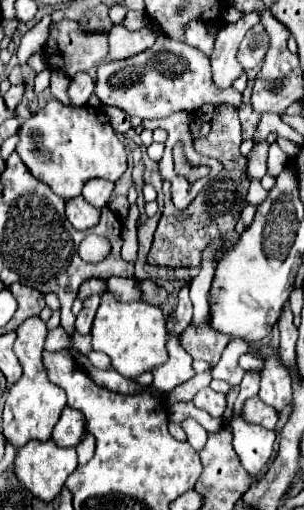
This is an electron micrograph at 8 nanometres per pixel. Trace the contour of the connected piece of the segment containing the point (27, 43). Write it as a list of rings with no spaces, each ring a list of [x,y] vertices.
[[[39,19],[39,21],[33,25],[33,29],[29,29],[29,33],[23,35],[21,45],[19,45],[19,49],[17,49],[17,59],[19,59],[21,65],[25,65],[27,59],[45,45],[45,39],[49,37],[49,27],[51,27],[51,23],[53,23],[51,19]]]

